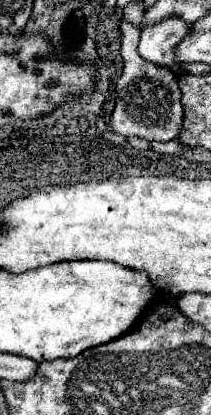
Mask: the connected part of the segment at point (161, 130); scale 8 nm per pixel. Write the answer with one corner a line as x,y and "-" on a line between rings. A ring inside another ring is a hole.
121,19
121,57
123,57
123,75
117,81
117,103
111,115
113,129
123,137
141,137
147,141
171,141
179,137
183,125
183,107
181,91
177,77
165,67
155,65
139,57
137,43
141,29
125,19

